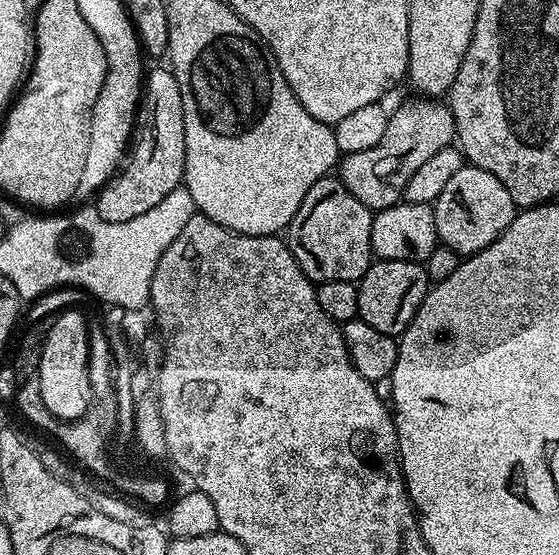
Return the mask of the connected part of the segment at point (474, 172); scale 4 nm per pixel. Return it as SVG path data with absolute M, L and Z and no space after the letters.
M465 166L446 182L442 194L434 201L432 213L439 243L467 258L493 244L510 226L517 211L510 190L506 190L494 174L475 166Z

